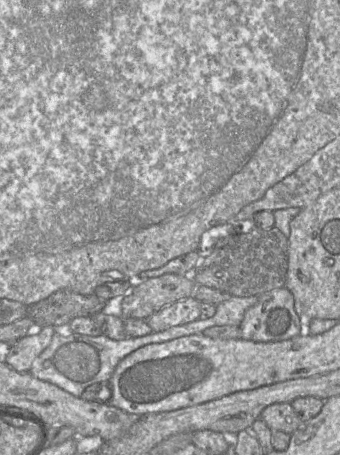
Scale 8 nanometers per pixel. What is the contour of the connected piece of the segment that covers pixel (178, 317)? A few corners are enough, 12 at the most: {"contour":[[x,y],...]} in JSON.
{"contour":[[189,297],[144,319],[153,332],[196,321],[200,302]]}

